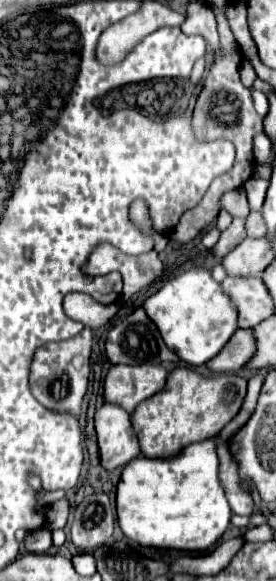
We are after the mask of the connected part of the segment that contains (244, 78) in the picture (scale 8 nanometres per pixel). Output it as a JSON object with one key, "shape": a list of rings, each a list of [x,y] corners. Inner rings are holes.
{"shape":[[[245,58],[240,64],[239,73],[242,83],[248,88],[252,87],[257,75],[252,65]]]}

